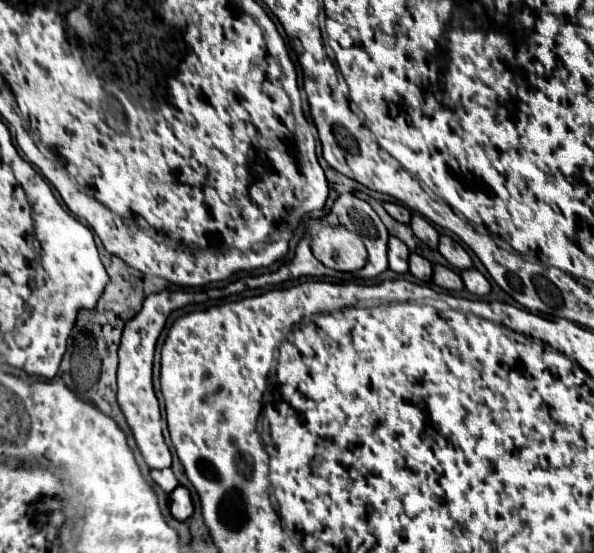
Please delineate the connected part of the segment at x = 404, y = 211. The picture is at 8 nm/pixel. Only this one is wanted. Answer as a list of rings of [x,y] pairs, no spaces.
[[[385,201],[383,207],[385,207],[385,211],[387,211],[395,221],[409,225],[409,221],[411,221],[411,211],[409,211],[407,207],[403,207],[403,205],[399,205],[399,203],[391,203],[391,201]]]

